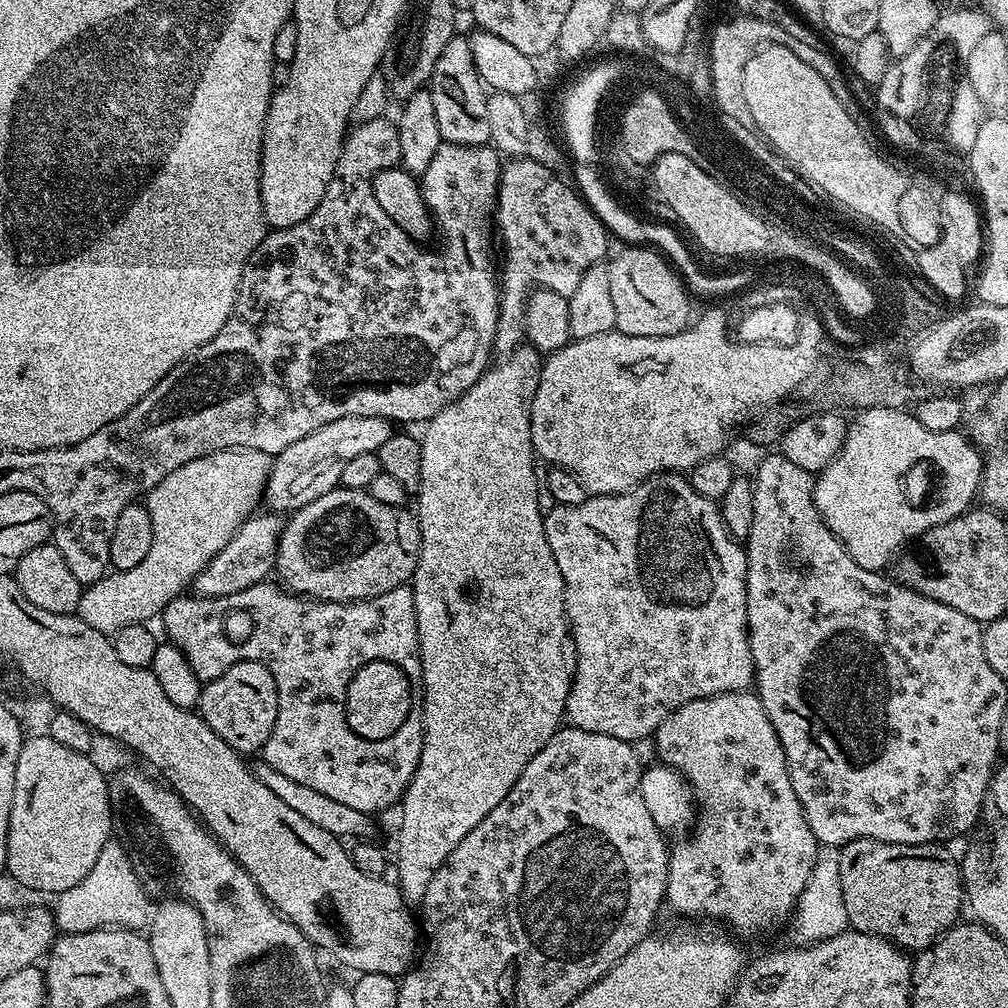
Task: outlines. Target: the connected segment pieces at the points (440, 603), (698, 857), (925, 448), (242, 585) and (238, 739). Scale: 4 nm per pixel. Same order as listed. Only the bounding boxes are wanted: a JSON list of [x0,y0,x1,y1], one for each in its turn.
[[394,346,576,905],[654,690,818,937],[812,406,984,572],[195,510,286,598],[198,660,278,754]]

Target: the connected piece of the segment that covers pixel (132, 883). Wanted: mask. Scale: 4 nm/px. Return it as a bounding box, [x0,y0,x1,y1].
[55,838,150,934]

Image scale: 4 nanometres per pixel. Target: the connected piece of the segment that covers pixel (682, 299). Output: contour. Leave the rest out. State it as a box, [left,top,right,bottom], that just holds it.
[608,246,689,336]

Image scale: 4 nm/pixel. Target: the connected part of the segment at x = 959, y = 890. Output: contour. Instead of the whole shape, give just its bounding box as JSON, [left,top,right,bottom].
[840,838,966,950]

